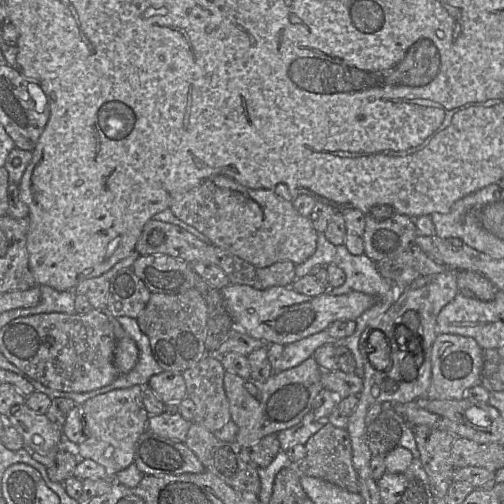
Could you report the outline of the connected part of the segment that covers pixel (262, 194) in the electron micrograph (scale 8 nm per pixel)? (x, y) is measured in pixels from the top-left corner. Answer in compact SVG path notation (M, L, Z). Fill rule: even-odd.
M212 179L174 198L169 209L172 213L207 236L211 243L240 257L254 266L265 267L275 262L290 260L303 263L316 250L317 231L308 217L302 216L293 206L293 198L286 184L277 184L274 190L219 187Z

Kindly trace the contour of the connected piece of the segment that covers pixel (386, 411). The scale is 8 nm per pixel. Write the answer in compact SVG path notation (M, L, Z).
M383 405L383 410L377 418L366 426L366 443L371 456L385 457L395 447L399 446L402 427L406 426L404 418L396 411L394 405Z

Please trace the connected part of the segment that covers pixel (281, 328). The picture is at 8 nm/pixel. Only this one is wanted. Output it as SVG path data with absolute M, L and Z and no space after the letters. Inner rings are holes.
M229 284L220 291L236 327L266 344L284 346L325 331L337 320L355 321L376 301L373 296L358 291L339 296L325 293L308 296L296 292L291 286L273 286L259 290L248 285Z

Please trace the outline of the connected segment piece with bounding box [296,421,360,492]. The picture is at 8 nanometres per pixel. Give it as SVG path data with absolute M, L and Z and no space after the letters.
M327 421L304 446L306 455L300 463L296 464L301 475L323 479L349 492L359 492L359 478L352 463L351 441L346 429L337 428Z

